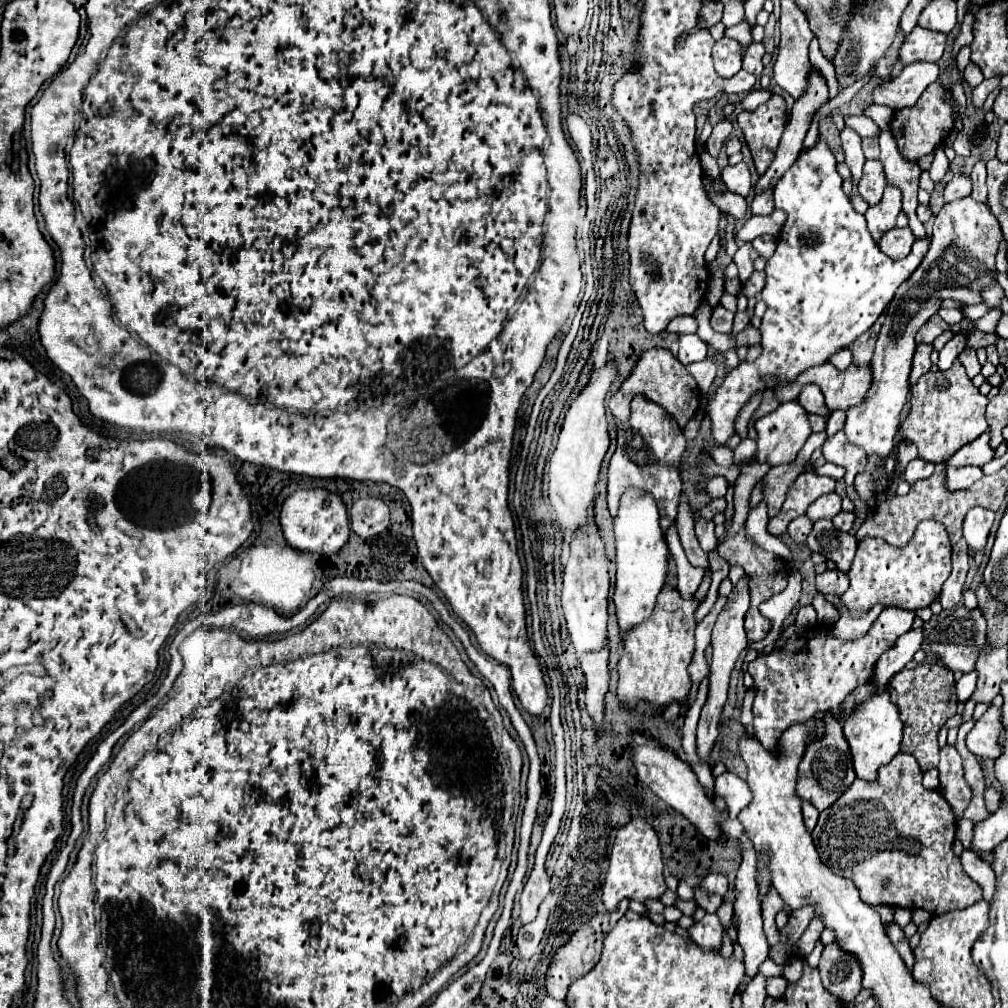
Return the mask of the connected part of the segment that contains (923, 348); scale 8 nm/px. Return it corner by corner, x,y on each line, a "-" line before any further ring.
916,344
916,354
914,354
914,364
912,364
912,378
910,384
914,384
924,372
930,370
932,362
930,362
930,354
932,354
932,344

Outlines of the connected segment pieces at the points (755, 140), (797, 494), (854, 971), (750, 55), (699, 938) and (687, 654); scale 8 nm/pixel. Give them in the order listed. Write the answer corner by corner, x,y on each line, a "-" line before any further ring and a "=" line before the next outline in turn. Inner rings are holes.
772,94
766,104
758,106
752,112
740,112
736,118
760,176
768,170
770,162
774,160
774,150
778,148
780,136
784,132
784,114
784,98
780,94
=
814,470
802,472
796,478
796,482
792,484
792,488
788,490
788,496
786,496
786,502
784,502
782,510
774,518
770,518
770,522
768,522
770,534
774,534
774,526
778,526
780,532
786,530
788,522
792,522
794,518
802,516
806,512
806,508
816,498
820,498
822,494
832,492
834,490
834,484
836,484
834,478
818,476
818,474
814,474
=
826,944
820,964
818,964
822,984
842,1002
854,1002
858,992
862,990
862,966
858,966
858,958
854,954
846,954
846,950
838,950
838,944
=
754,42
746,54
744,54
744,70
754,74
754,76
760,76
762,74
762,56
764,56
764,44
762,42
=
706,914
700,922
696,922
696,924
690,928
692,940
694,940
704,952
714,952
714,954
720,954
722,934
724,934
724,928
722,928
722,924
720,924
720,920
718,920
716,914
=
666,584
658,594
654,614
650,614
646,622
634,626
634,630
622,638
622,656
618,662
618,698
622,704
634,708
638,700
648,700
654,706
664,708
670,700
684,702
690,690
688,666
696,646
694,612
700,604
702,600
684,600
678,588

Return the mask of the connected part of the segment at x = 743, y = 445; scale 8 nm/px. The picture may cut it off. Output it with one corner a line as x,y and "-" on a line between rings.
746,437
733,451
733,464
738,465
740,462
755,455
757,444
755,440

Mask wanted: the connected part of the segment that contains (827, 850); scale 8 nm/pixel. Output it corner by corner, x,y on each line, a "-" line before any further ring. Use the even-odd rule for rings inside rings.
900,752
898,756
892,758
890,764
882,766
882,770
878,770
878,778
874,782
862,782
860,778
856,778
854,786
850,786
850,790
846,790
846,794
842,794
842,798
838,798
838,802
834,802
834,806
830,806
830,810
824,810
820,812
820,818
818,818
818,824
816,828
812,830
812,838
814,838
814,844
816,844
816,850
822,858
822,862
834,870
834,874
842,876
842,878
848,878
856,884
856,888
860,890
860,898
872,906
880,904
880,902
886,902
886,904
892,904
892,906
900,906
900,908
924,908
928,910
932,916
940,916
940,914
946,914
946,912
954,912
954,910
964,910
968,906
972,906
974,902
982,900
982,886
978,886
978,882
974,882
964,870
962,870
962,864
960,864
960,858
954,856
952,852
952,842
954,842
954,832
956,832
956,818
954,818
954,812
950,810
950,804
946,802
946,798
938,792
938,790
926,790
922,786
922,770
916,762
914,756
910,754
904,754
-
884,880
888,880
890,884
884,886

